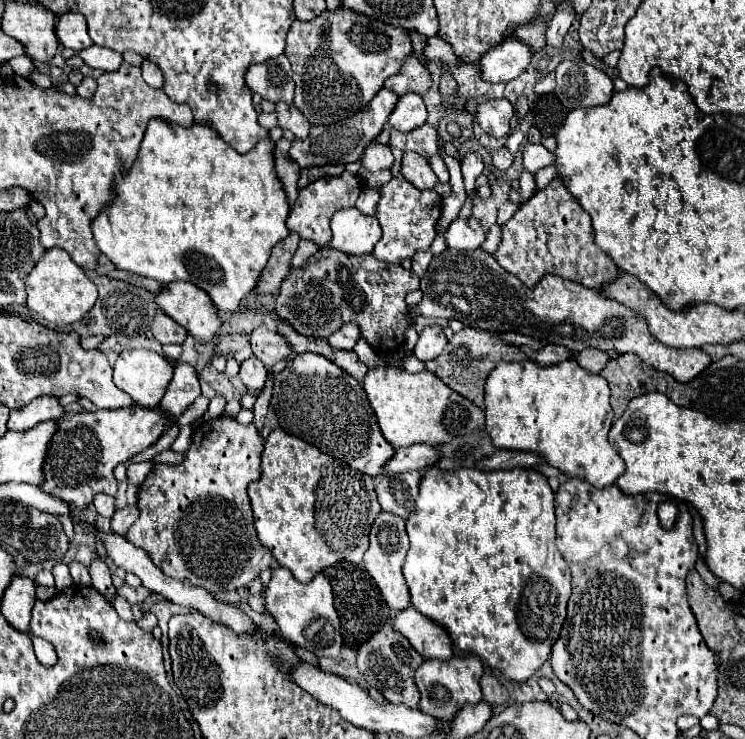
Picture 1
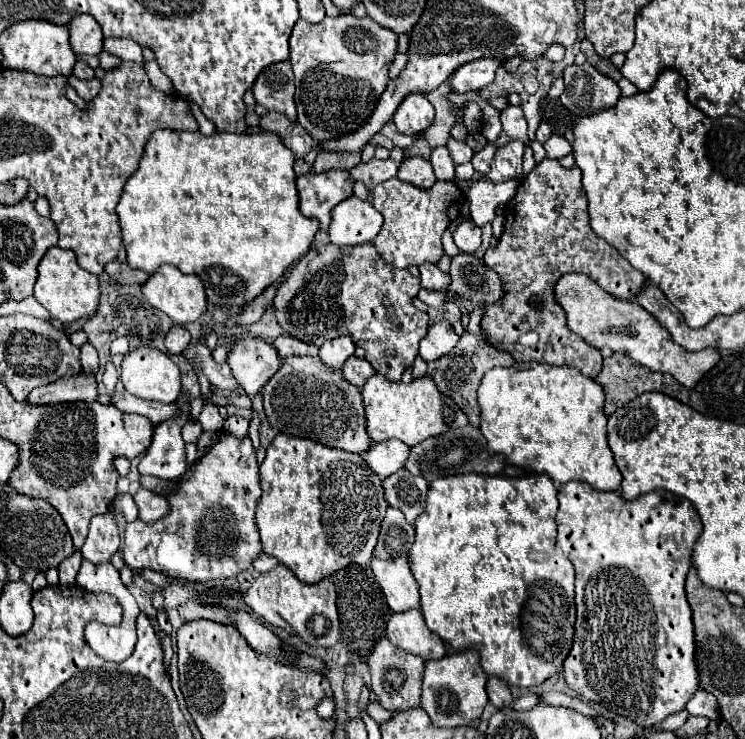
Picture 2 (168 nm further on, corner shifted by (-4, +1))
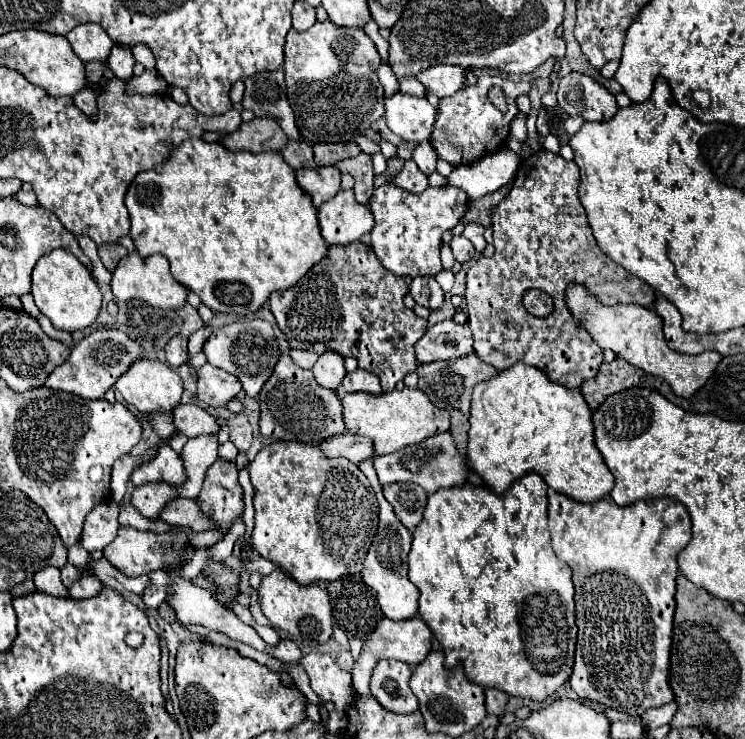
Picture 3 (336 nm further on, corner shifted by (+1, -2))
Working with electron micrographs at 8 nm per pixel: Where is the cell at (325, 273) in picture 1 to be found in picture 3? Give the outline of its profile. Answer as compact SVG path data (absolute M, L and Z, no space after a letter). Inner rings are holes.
M361 241L349 245L331 245L323 261L319 261L309 273L287 291L271 293L269 305L277 319L277 327L285 333L291 349L307 349L315 353L335 351L343 357L355 357L361 369L375 373L381 381L383 391L393 391L397 381L405 379L407 373L417 369L413 345L425 335L427 319L417 317L403 305L403 297L409 293L409 285L403 277L387 271L371 247Z

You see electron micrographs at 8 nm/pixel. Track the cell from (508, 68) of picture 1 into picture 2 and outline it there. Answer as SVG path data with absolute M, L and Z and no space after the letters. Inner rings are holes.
M480 58L480 60L474 60L474 62L466 62L466 66L460 66L454 72L452 88L458 94L480 90L480 88L494 82L496 70L500 68L500 64L502 62L498 58Z

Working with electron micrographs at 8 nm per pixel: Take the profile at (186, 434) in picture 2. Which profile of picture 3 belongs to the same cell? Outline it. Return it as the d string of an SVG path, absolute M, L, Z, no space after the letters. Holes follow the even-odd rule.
M141 359L137 365L129 367L129 371L117 379L115 389L123 395L123 399L133 405L139 413L149 417L149 423L153 431L161 438L169 438L175 432L173 425L173 409L179 405L181 395L183 395L183 381L181 377L165 363L151 361L151 359Z

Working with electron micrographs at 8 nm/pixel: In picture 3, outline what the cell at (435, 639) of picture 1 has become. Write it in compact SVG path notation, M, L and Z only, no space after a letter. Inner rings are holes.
M413 617L409 621L389 621L389 619L381 619L375 627L375 631L369 633L369 637L363 643L363 651L357 657L357 661L353 663L351 669L351 677L353 677L353 689L359 695L369 695L367 685L373 673L373 667L377 665L379 659L397 659L397 661L405 661L409 665L419 665L423 661L423 657L429 653L431 649L431 629L419 619Z

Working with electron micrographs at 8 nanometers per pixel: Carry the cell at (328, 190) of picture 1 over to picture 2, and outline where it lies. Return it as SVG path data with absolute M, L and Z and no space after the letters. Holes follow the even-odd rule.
M328 170L322 174L306 174L296 180L300 196L300 212L320 222L320 232L328 232L332 208L354 194L354 178L346 170Z

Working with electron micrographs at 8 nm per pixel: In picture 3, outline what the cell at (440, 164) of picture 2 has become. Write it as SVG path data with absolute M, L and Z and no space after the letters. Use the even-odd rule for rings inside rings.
M421 141L415 151L413 151L413 161L417 163L417 167L425 173L431 175L435 171L435 163L437 163L437 155L433 153L433 147L427 145L427 141Z

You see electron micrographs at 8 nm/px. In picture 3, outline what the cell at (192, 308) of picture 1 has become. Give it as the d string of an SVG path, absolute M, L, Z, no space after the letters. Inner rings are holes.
M129 253L125 259L121 259L111 277L111 291L121 301L143 299L161 309L177 309L187 299L187 289L179 281L173 279L173 275L169 273L167 257L159 253L149 255L149 257L141 257L139 253Z

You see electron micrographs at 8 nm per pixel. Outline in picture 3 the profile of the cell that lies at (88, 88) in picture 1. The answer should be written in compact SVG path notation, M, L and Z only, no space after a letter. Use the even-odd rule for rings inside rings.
M85 89L85 91L81 91L81 93L75 93L71 99L73 99L75 107L79 107L79 109L81 109L81 113L83 113L83 115L91 117L91 115L95 115L95 113L97 113L97 97L95 97L95 93L93 93L93 91Z

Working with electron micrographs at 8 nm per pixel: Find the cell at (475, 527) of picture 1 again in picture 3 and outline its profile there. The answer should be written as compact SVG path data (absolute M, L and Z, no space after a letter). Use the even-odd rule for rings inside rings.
M537 473L523 475L503 495L495 495L487 487L473 487L473 485L439 489L437 493L429 495L427 507L423 513L423 521L413 531L413 547L409 553L409 579L421 593L419 617L427 623L427 627L433 631L437 641L443 645L447 669L451 669L455 665L463 665L469 681L483 685L483 687L495 687L513 697L533 699L533 701L545 701L563 683L569 681L569 677L573 673L573 657L575 657L575 643L577 643L573 581L571 581L569 565L565 561L559 561L551 549L551 539L549 539L549 531L547 531L547 485L541 479L541 475L537 475Z

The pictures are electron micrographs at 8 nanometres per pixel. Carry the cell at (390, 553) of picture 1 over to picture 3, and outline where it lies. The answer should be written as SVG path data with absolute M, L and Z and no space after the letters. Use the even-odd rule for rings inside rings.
M371 459L361 461L357 467L367 475L367 479L375 487L377 499L379 499L379 529L377 529L377 535L375 535L375 539L371 543L371 549L367 553L367 559L363 563L363 581L371 589L375 589L377 603L379 603L379 607L381 607L381 611L383 611L385 617L389 617L391 621L413 619L417 615L417 597L419 597L419 593L417 593L417 587L407 577L407 569L409 569L409 565L407 565L407 553L411 549L411 533L395 517L393 507L383 499L381 483L377 481L377 473L373 473Z

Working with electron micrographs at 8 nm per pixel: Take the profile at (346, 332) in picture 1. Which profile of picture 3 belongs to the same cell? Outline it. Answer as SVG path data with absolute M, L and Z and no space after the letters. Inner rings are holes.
M325 351L317 365L313 367L313 375L315 375L315 381L317 385L325 387L325 389L331 389L331 391L337 391L343 377L345 377L345 367L343 367L343 357L339 353L333 353L333 351Z

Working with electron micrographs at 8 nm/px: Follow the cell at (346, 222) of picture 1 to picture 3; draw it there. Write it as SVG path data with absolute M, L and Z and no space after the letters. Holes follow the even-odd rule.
M341 189L333 199L325 201L317 209L317 217L323 239L329 245L347 245L359 241L375 225L373 213L355 201L351 189Z

